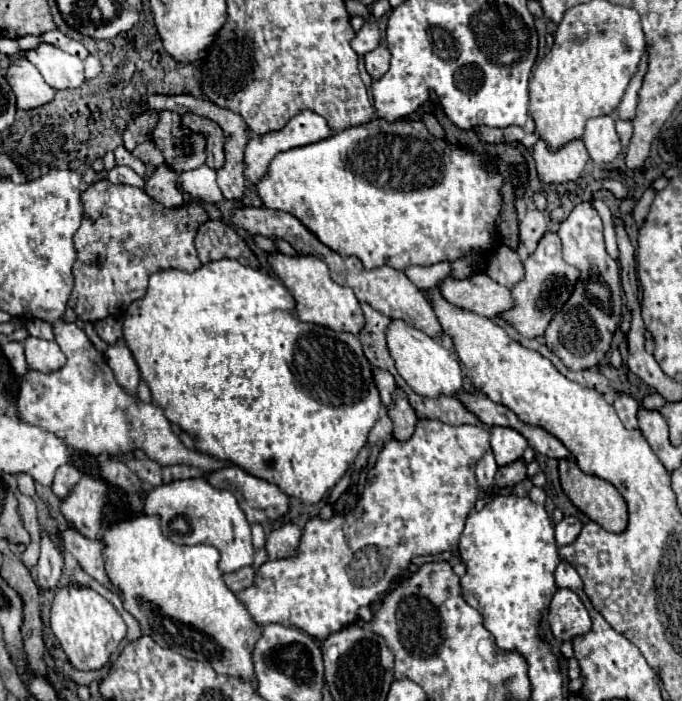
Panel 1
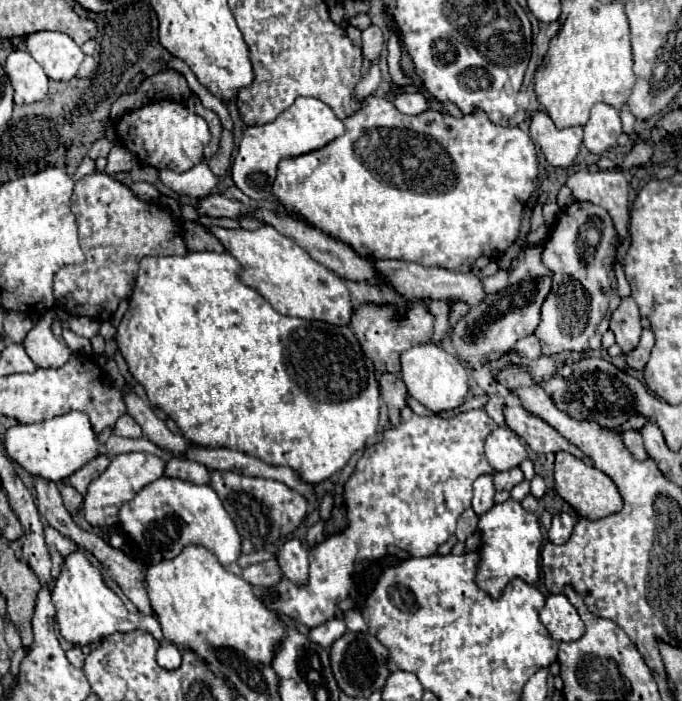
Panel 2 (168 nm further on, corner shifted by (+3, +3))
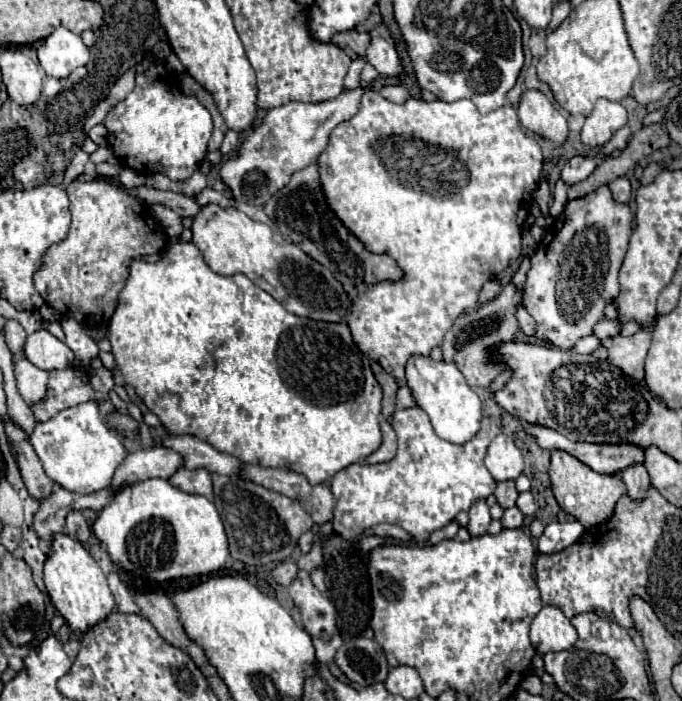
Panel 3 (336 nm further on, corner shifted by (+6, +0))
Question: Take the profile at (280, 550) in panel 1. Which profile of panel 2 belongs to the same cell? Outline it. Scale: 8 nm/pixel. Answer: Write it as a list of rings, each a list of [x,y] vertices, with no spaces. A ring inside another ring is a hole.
[[[289,538],[281,544],[281,548],[277,550],[277,562],[279,562],[279,568],[283,570],[283,574],[291,582],[295,582],[295,584],[307,582],[309,562],[307,562],[307,552],[299,538]]]

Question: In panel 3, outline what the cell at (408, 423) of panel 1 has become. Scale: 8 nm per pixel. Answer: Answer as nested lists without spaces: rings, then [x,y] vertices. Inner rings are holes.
[[[374,361],[372,363],[372,371],[374,371],[374,377],[378,379],[382,391],[384,391],[384,399],[382,399],[382,415],[388,419],[392,413],[394,413],[394,405],[396,405],[396,391],[398,391],[398,385],[396,385],[396,379],[388,373],[384,373],[384,369]]]

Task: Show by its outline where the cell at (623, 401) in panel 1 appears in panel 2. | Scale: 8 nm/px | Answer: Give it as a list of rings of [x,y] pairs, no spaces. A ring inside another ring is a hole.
[[[625,430],[625,432],[621,432],[621,436],[623,436],[625,446],[629,448],[629,452],[631,452],[637,460],[647,458],[647,452],[645,452],[645,448],[643,448],[643,438],[641,438],[641,434],[639,434],[637,430]]]

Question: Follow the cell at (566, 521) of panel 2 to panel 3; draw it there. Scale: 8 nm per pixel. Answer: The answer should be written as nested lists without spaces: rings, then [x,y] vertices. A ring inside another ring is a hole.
[[[578,521],[572,523],[550,523],[546,525],[542,537],[538,539],[538,551],[544,555],[560,553],[562,549],[574,545],[584,533],[584,527]]]

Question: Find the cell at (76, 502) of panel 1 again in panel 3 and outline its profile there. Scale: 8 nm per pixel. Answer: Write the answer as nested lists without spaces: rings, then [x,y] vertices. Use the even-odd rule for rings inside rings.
[[[152,447],[130,453],[120,469],[116,469],[116,477],[112,481],[114,489],[124,485],[134,485],[136,481],[146,481],[152,477],[170,479],[184,463],[184,457],[168,447]]]

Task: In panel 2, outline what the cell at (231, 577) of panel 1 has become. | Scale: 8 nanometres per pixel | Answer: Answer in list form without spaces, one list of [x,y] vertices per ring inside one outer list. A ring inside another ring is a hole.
[[[275,558],[259,564],[249,564],[241,572],[241,578],[251,586],[273,586],[275,582],[279,582],[281,576],[283,572],[279,570],[279,564],[275,562]]]

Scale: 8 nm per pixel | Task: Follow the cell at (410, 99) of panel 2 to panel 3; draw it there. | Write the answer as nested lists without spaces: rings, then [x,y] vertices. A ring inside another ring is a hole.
[[[386,85],[380,89],[380,95],[388,101],[394,101],[394,103],[404,103],[410,97],[402,85]]]

